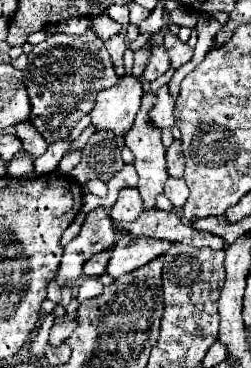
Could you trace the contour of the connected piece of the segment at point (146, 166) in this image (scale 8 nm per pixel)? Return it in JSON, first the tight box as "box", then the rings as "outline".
{"box":[124,92,168,208],"outline":[[[144,92],[142,96],[142,108],[140,112],[136,114],[136,120],[134,120],[134,126],[132,130],[128,132],[128,136],[124,138],[126,146],[134,152],[136,160],[134,160],[134,166],[138,170],[138,176],[140,176],[140,182],[138,182],[138,190],[142,194],[142,200],[144,200],[144,208],[154,208],[154,202],[156,202],[156,196],[162,194],[162,188],[164,188],[164,182],[168,180],[168,172],[166,172],[166,160],[164,160],[164,154],[166,154],[166,148],[162,146],[160,142],[160,128],[156,128],[152,122],[150,122],[150,110],[154,108],[156,104],[156,92]]]}

